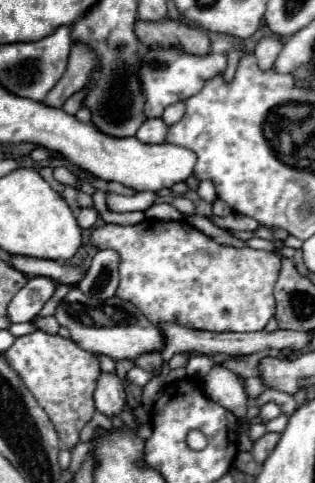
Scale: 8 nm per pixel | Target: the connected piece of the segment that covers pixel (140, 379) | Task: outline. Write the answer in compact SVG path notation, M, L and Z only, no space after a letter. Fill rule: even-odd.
M133 366L133 368L127 373L127 378L137 387L143 387L149 379L151 379L153 375L151 373L147 373L147 371L143 371L141 367Z

